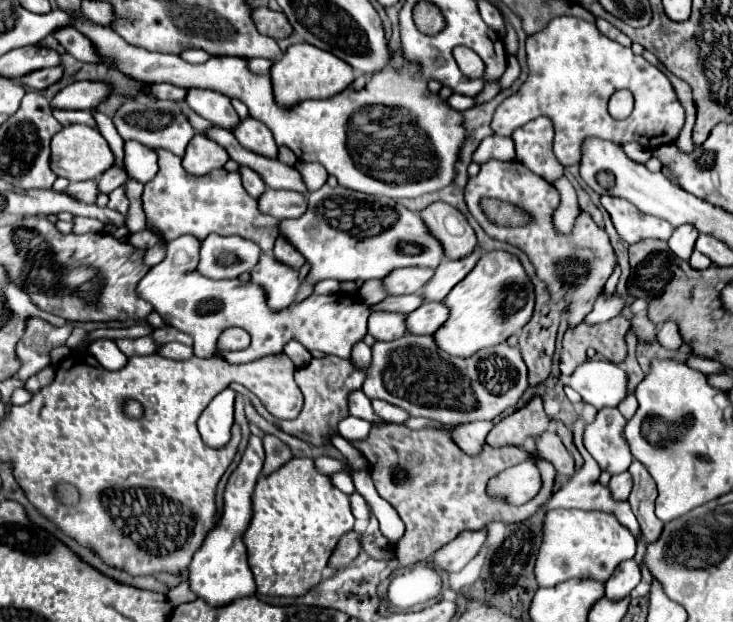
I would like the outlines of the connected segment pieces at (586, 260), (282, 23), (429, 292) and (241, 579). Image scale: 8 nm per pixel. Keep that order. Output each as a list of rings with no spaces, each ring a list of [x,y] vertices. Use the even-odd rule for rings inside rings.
[[[489,160],[481,166],[481,172],[475,178],[469,178],[465,188],[465,202],[469,206],[469,212],[475,216],[475,220],[481,224],[485,232],[489,232],[491,238],[497,238],[501,242],[509,242],[517,248],[521,248],[533,266],[537,268],[537,276],[547,282],[551,296],[563,296],[569,308],[569,326],[577,326],[587,316],[587,310],[591,308],[591,298],[603,290],[607,278],[613,272],[613,266],[617,262],[617,256],[609,244],[607,232],[599,228],[589,214],[581,214],[579,222],[575,222],[575,230],[567,238],[557,238],[559,234],[553,232],[551,226],[551,214],[555,206],[559,206],[559,192],[553,184],[543,182],[537,174],[531,174],[521,162],[501,162],[501,160]],[[483,198],[497,198],[503,202],[519,204],[529,216],[531,222],[527,226],[517,228],[499,228],[493,224],[485,212],[481,210]]]
[[[255,8],[253,18],[255,18],[257,30],[265,36],[279,40],[279,38],[289,38],[293,34],[293,26],[289,24],[283,12],[273,12],[269,8]]]
[[[477,250],[471,252],[471,254],[465,256],[465,258],[459,258],[459,260],[449,260],[449,258],[445,258],[445,260],[435,268],[435,274],[433,274],[431,282],[421,290],[423,298],[427,298],[427,302],[431,302],[431,300],[435,300],[435,302],[443,300],[443,298],[451,292],[451,288],[453,288],[455,284],[459,284],[459,282],[475,268],[477,260],[479,260],[479,252],[477,252]]]
[[[259,436],[249,438],[249,446],[237,464],[237,468],[231,472],[225,494],[223,494],[223,512],[219,522],[207,532],[203,538],[201,548],[193,554],[193,560],[189,564],[191,572],[191,590],[199,598],[205,598],[207,604],[211,606],[225,606],[227,602],[243,596],[253,596],[255,594],[255,582],[251,568],[247,564],[247,548],[243,544],[243,534],[251,522],[253,510],[251,510],[251,496],[257,484],[257,478],[261,474],[265,460],[265,450],[263,450],[263,440]]]

